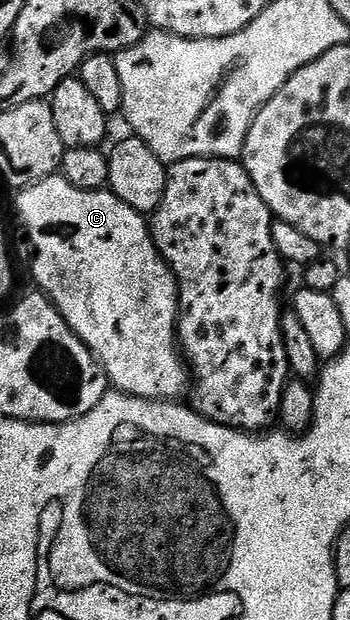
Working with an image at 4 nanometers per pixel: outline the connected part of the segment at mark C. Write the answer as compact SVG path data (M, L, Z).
M60 174L22 188L16 195L17 212L37 251L33 256L36 287L48 296L71 330L90 348L105 369L110 385L116 391L144 400L176 401L191 380L177 339L177 280L155 246L146 217L124 204L112 190L79 190Z

